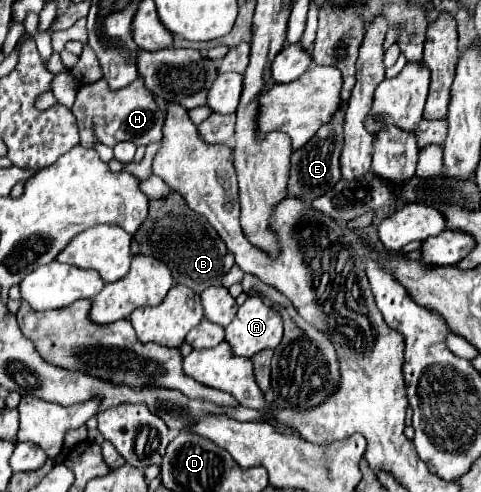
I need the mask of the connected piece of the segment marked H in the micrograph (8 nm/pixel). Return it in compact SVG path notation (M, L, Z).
M137 78L135 82L131 82L131 86L125 86L121 90L109 90L105 80L97 80L93 84L81 82L73 104L73 114L79 124L83 148L93 148L95 142L101 142L111 148L117 142L133 142L135 146L147 146L163 138L161 130L165 116L159 110L153 94L145 88L143 78Z

